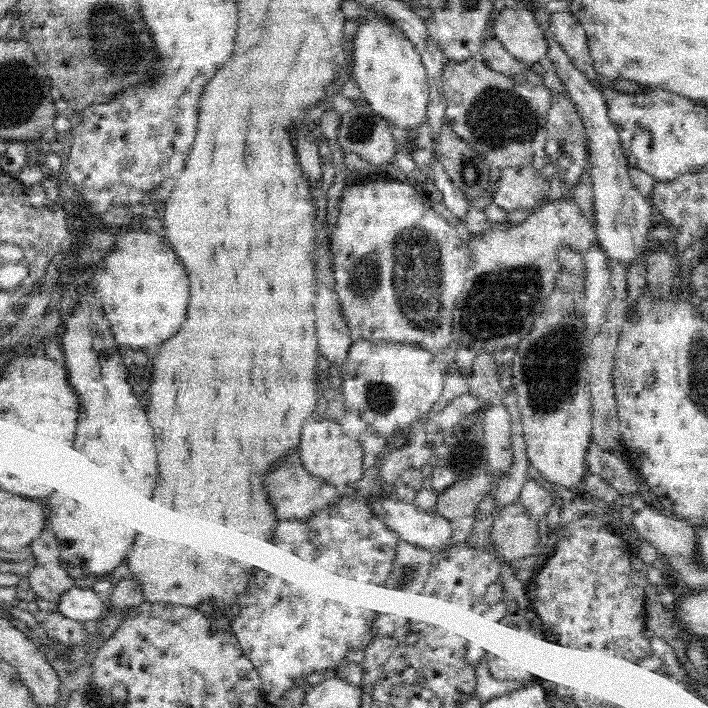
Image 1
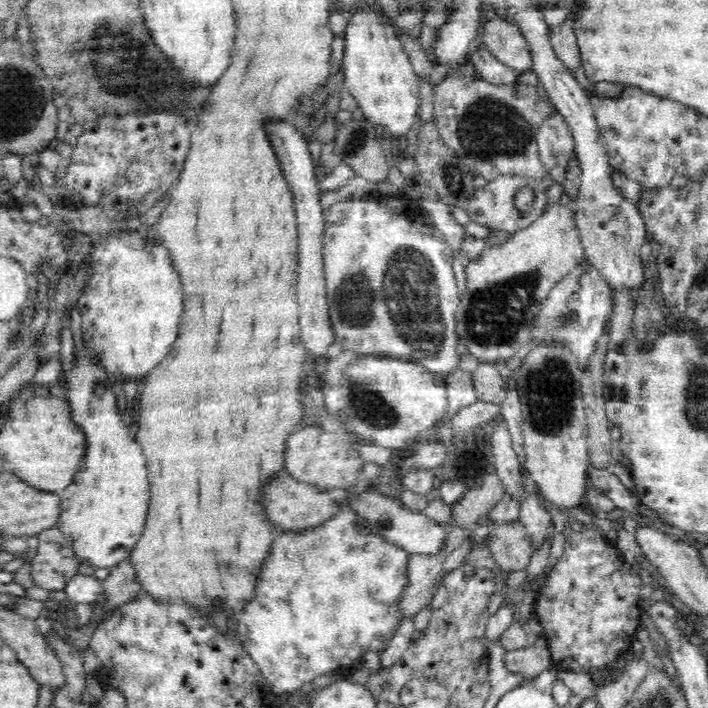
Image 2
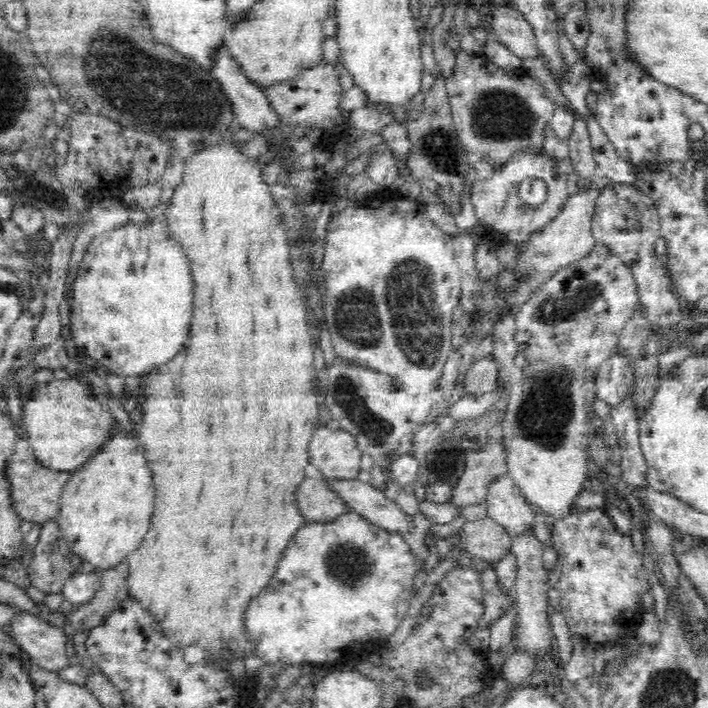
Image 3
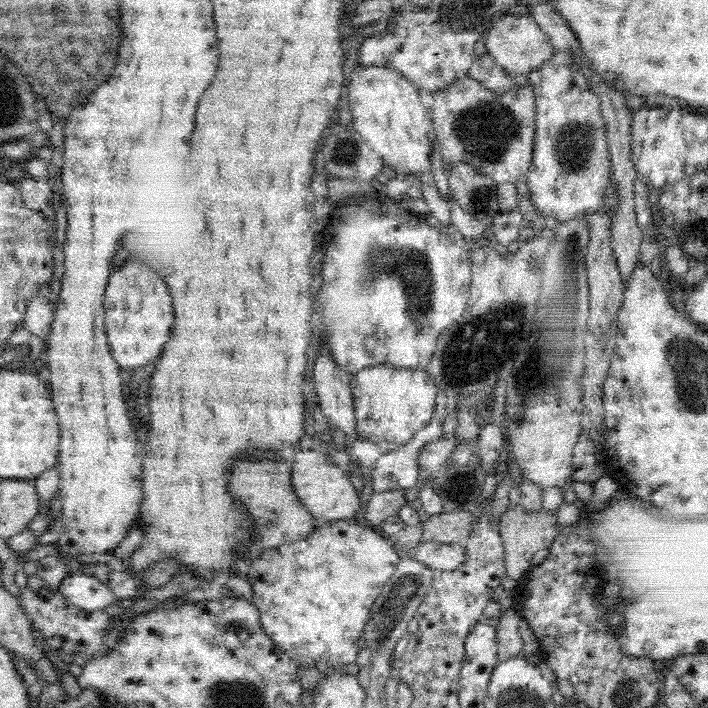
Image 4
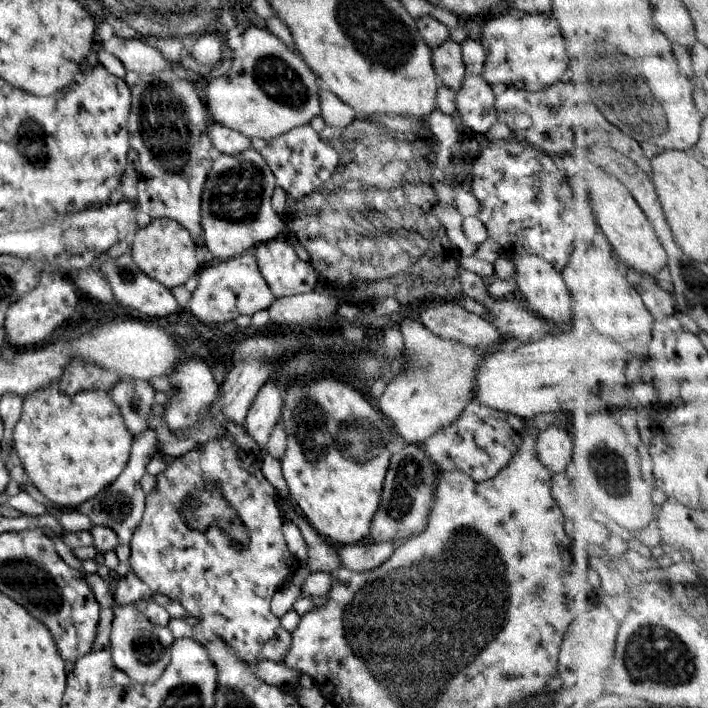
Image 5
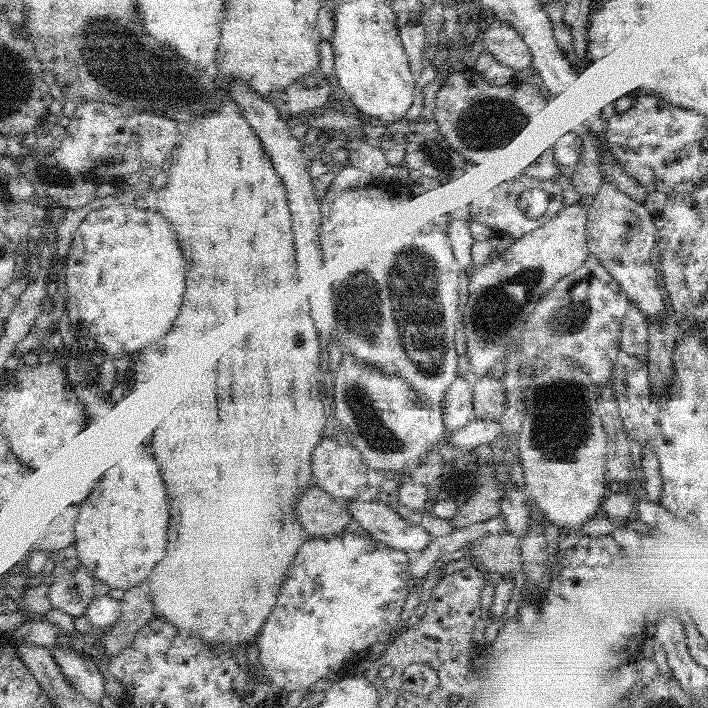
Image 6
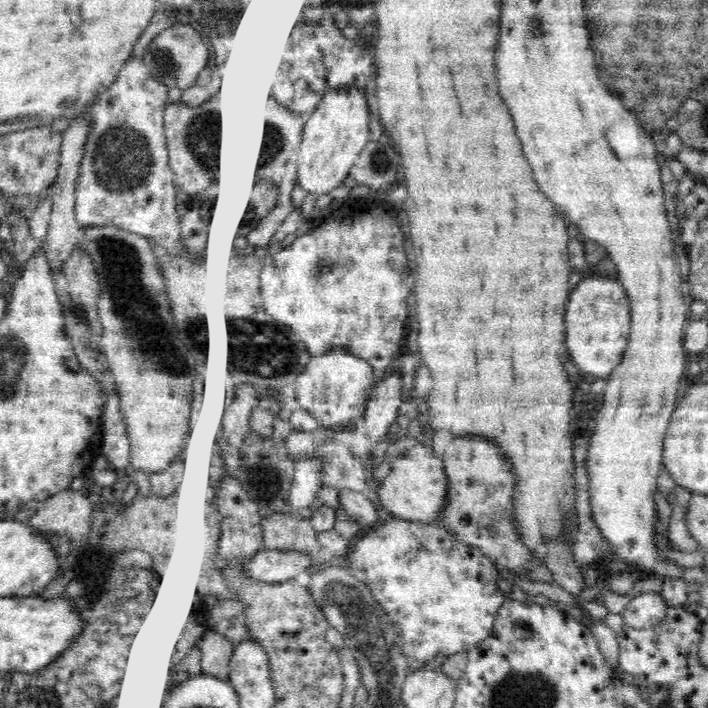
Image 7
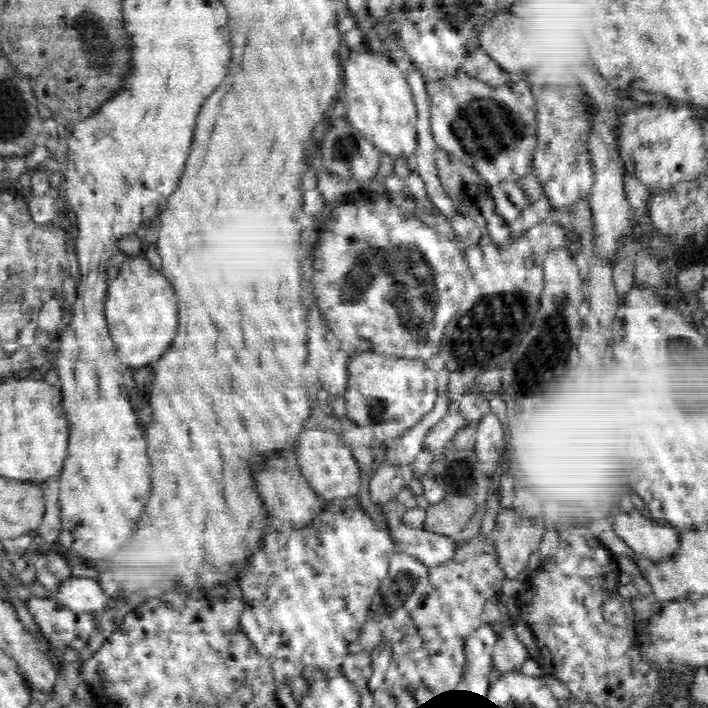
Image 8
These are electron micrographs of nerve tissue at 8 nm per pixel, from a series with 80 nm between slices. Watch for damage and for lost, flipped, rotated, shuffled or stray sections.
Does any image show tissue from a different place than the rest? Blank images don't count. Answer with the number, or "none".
5

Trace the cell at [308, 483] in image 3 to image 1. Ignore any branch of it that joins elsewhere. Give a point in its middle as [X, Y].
[297, 494]

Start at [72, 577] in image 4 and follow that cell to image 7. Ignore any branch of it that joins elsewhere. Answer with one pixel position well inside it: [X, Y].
[645, 610]

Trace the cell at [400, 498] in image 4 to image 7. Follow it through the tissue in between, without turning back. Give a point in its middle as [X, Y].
[356, 503]

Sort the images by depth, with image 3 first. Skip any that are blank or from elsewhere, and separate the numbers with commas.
3, 6, 2, 1, 8, 4, 7

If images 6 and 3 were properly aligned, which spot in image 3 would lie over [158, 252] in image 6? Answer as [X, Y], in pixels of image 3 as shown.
[162, 280]

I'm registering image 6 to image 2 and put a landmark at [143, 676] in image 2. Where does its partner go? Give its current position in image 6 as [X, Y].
[162, 702]

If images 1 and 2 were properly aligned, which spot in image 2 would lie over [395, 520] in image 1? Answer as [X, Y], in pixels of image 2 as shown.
[399, 533]

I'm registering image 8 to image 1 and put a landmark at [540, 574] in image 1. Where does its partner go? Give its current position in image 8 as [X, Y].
[534, 586]

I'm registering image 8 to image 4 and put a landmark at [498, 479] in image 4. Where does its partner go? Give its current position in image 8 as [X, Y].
[497, 469]

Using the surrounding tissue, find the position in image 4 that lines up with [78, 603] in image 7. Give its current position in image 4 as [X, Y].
[594, 599]

